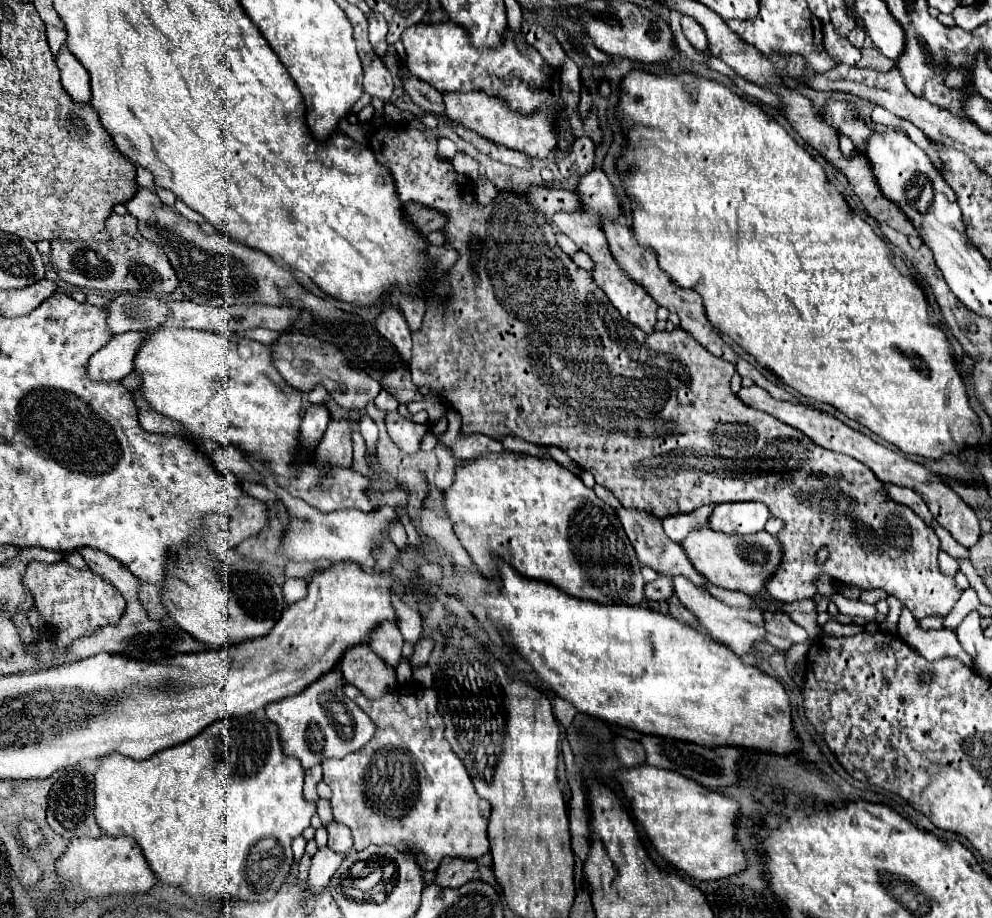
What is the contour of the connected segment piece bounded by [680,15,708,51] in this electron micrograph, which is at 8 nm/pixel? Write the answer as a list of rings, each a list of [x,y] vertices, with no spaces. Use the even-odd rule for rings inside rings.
[[[680,17],[680,25],[682,25],[682,33],[686,35],[686,39],[698,49],[698,51],[706,51],[708,45],[706,45],[706,35],[702,33],[702,27],[690,19],[690,17]]]

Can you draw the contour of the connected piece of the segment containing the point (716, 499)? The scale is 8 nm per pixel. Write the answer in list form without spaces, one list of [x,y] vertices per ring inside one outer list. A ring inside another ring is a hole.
[[[382,125],[372,133],[370,139],[370,147],[376,153],[378,161],[382,165],[388,165],[394,181],[396,181],[396,191],[402,203],[408,201],[418,201],[422,205],[434,205],[434,209],[442,209],[442,213],[450,215],[450,225],[446,225],[446,233],[448,233],[448,245],[456,247],[456,251],[460,253],[456,265],[446,273],[442,289],[448,287],[450,297],[446,303],[438,301],[436,297],[428,297],[426,301],[426,315],[424,315],[424,323],[422,329],[418,333],[412,333],[412,341],[414,341],[414,349],[412,349],[412,361],[410,361],[410,373],[412,373],[412,381],[416,387],[430,387],[434,391],[438,391],[440,395],[444,395],[450,405],[460,413],[462,417],[462,435],[472,435],[472,433],[482,433],[494,441],[504,441],[508,435],[510,437],[518,437],[522,441],[534,443],[534,445],[554,445],[560,447],[562,451],[566,451],[584,471],[590,471],[596,477],[596,483],[600,483],[602,487],[606,487],[608,491],[612,491],[616,495],[616,499],[622,505],[634,505],[636,509],[654,513],[656,517],[664,519],[668,515],[674,513],[690,513],[702,505],[710,505],[710,503],[730,503],[730,501],[762,501],[768,505],[772,517],[782,519],[784,527],[782,531],[776,535],[776,539],[780,541],[782,547],[782,561],[778,565],[778,569],[770,575],[770,579],[766,581],[766,591],[770,597],[778,599],[778,601],[800,601],[800,599],[810,599],[816,593],[816,581],[822,575],[828,575],[832,581],[840,583],[840,585],[852,585],[858,589],[884,589],[888,595],[898,597],[916,619],[924,619],[928,615],[948,615],[954,607],[954,603],[960,599],[962,591],[956,589],[954,585],[954,577],[942,575],[938,569],[938,551],[940,551],[940,541],[936,537],[936,533],[906,505],[900,505],[896,501],[892,501],[886,493],[884,493],[884,483],[878,481],[874,477],[874,473],[870,473],[870,469],[856,461],[854,457],[842,455],[842,453],[834,453],[830,449],[822,449],[820,445],[816,445],[810,437],[806,437],[802,431],[782,423],[780,419],[752,409],[748,407],[744,401],[740,401],[732,391],[730,391],[730,377],[734,375],[736,367],[728,361],[722,361],[718,357],[714,357],[712,353],[708,353],[690,333],[686,333],[684,329],[676,327],[674,331],[654,331],[654,333],[644,333],[642,329],[638,329],[636,325],[632,325],[630,321],[626,321],[608,301],[606,293],[602,289],[598,289],[598,285],[594,283],[592,275],[580,267],[574,265],[574,261],[554,243],[554,231],[552,231],[552,223],[550,219],[546,219],[542,213],[538,213],[536,209],[532,209],[532,205],[526,201],[524,195],[514,193],[514,191],[500,191],[494,201],[490,205],[480,205],[478,201],[474,201],[474,195],[468,191],[466,185],[466,175],[460,175],[452,163],[448,159],[442,159],[436,151],[436,141],[438,135],[432,129],[414,129],[414,127],[396,127],[396,125]],[[608,409],[628,409],[626,415],[602,415]],[[718,425],[732,425],[740,427],[740,453],[734,459],[734,467],[730,467],[732,459],[730,457],[708,457],[708,455],[700,455],[704,453],[704,439],[712,439],[716,435],[716,427]],[[688,449],[692,451],[690,455],[674,455],[674,457],[662,457],[668,455],[672,451],[682,451]],[[826,547],[828,549],[828,557],[824,561],[824,565],[818,565],[816,553]]]

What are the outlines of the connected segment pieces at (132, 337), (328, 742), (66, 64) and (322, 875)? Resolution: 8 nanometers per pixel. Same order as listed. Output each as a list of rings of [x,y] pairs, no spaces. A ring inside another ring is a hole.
[[[128,331],[96,351],[88,361],[88,375],[94,381],[120,381],[134,371],[134,357],[148,331]]]
[[[334,667],[332,671],[328,671],[326,675],[322,675],[318,681],[314,681],[310,687],[306,687],[300,695],[292,695],[286,697],[282,701],[270,703],[266,707],[266,715],[270,721],[274,721],[280,729],[280,739],[284,743],[284,751],[288,755],[294,755],[302,761],[304,769],[306,769],[306,747],[308,747],[308,729],[310,727],[318,727],[324,743],[322,743],[322,755],[324,757],[344,757],[352,751],[358,751],[360,747],[364,747],[364,743],[368,743],[368,739],[372,739],[376,725],[374,721],[358,707],[354,705],[354,701],[350,699],[326,699],[326,691],[334,691],[338,693],[342,689],[342,673],[338,667]]]
[[[68,47],[60,49],[56,57],[56,65],[62,73],[62,85],[66,93],[70,93],[70,97],[76,103],[88,103],[90,101],[90,75],[82,67],[82,63],[68,51]]]
[[[330,847],[318,849],[310,867],[310,877],[308,877],[310,893],[318,893],[318,889],[326,887],[342,861],[344,861],[344,855],[332,851]]]

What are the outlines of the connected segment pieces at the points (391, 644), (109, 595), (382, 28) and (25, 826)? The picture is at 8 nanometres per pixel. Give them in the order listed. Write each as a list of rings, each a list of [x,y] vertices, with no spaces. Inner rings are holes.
[[[380,621],[380,625],[376,625],[370,631],[368,643],[390,665],[398,665],[398,659],[402,655],[402,643],[404,643],[402,633],[398,631],[398,623],[394,623],[394,621]]]
[[[66,561],[58,563],[28,563],[24,585],[32,591],[36,609],[40,617],[44,619],[46,627],[54,633],[56,647],[66,653],[66,649],[72,645],[72,641],[100,629],[106,625],[116,625],[120,617],[124,615],[126,601],[122,593],[108,583],[102,575],[86,569],[76,569]]]
[[[370,13],[370,17],[368,17],[368,39],[372,45],[386,39],[386,29],[388,29],[388,25],[386,25],[384,17],[378,13]]]
[[[28,819],[20,821],[18,831],[20,831],[20,837],[22,837],[22,841],[24,841],[24,845],[26,845],[28,849],[34,849],[34,847],[38,847],[38,845],[44,841],[44,835],[42,835],[42,831],[38,829],[38,825],[32,823],[32,821],[28,821]]]

